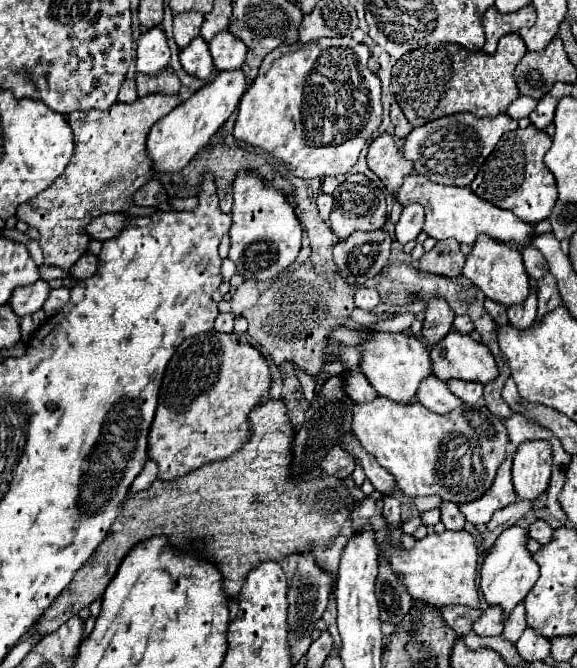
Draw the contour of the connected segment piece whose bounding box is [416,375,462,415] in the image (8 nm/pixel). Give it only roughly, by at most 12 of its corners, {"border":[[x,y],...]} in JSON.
{"border":[[434,375],[424,379],[416,397],[430,411],[448,415],[462,399]]}

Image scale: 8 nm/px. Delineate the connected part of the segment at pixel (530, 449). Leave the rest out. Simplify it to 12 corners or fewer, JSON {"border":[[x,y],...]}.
{"border":[[518,445],[512,481],[518,499],[548,489],[552,447]]}

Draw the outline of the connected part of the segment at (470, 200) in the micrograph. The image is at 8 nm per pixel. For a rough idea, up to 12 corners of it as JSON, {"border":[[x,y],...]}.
{"border":[[414,173],[396,199],[426,209],[434,239],[474,245],[488,237],[516,249],[534,225],[472,195]]}

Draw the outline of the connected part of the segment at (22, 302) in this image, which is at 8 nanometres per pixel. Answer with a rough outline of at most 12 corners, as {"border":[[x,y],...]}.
{"border":[[42,279],[12,293],[16,315],[32,315],[50,297]]}

